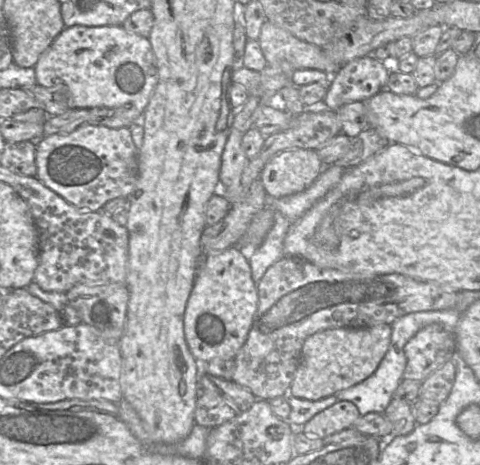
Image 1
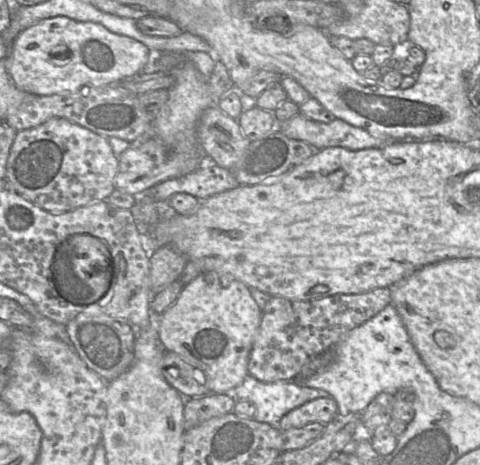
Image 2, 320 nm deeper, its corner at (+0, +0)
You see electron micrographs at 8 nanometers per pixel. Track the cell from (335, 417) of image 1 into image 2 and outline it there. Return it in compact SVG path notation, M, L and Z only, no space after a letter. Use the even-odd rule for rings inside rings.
M329 397L311 400L285 414L277 427L281 430L290 428L301 428L310 423L322 423L324 425L331 422L338 414L336 401Z

